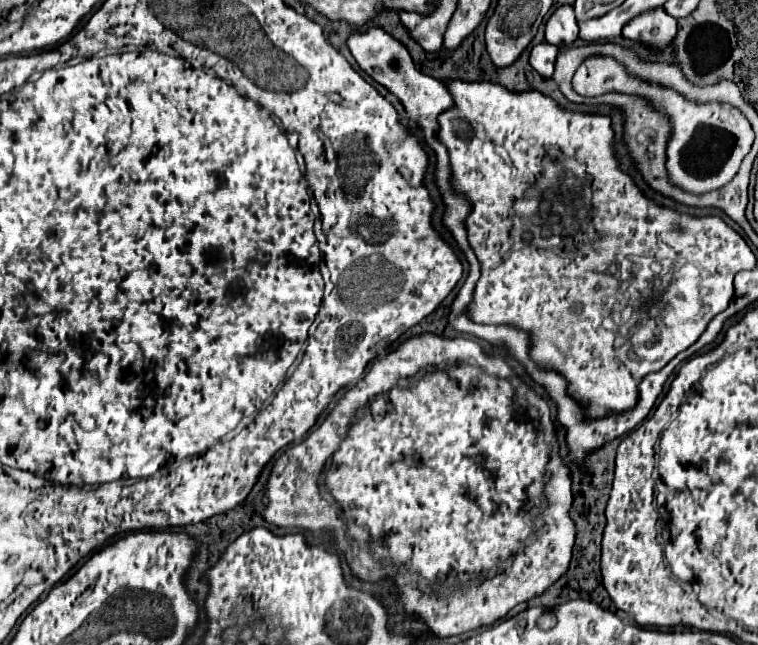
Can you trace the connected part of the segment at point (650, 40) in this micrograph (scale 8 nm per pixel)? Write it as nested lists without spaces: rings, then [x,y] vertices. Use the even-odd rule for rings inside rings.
[[[665,9],[647,11],[623,27],[623,37],[637,41],[655,51],[663,51],[673,43],[677,35],[677,21],[665,13]]]

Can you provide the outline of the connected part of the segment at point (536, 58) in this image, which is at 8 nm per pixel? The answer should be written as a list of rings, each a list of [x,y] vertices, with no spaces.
[[[539,43],[531,49],[531,57],[529,63],[531,67],[543,75],[543,77],[551,77],[553,75],[553,67],[555,67],[555,57],[559,53],[559,47],[553,47],[549,43]]]

